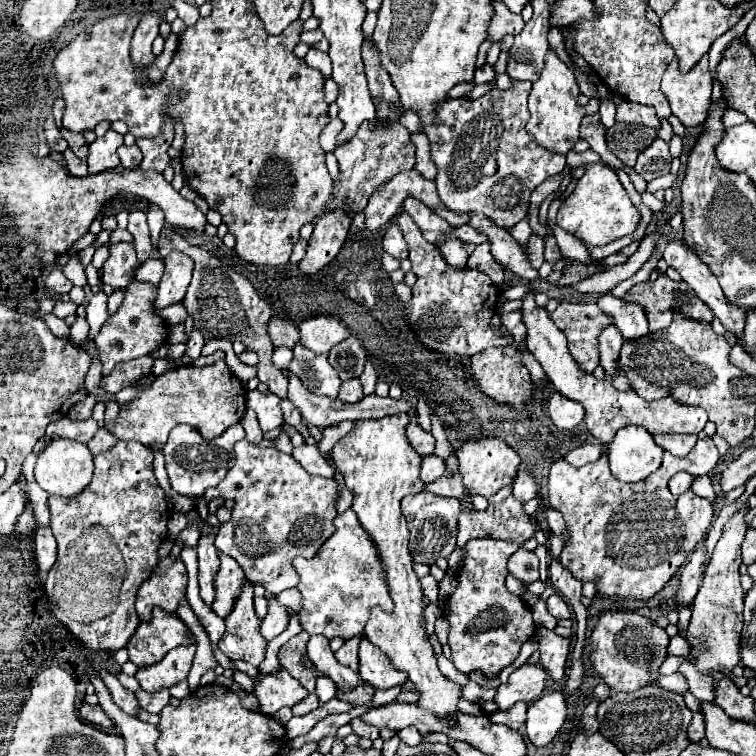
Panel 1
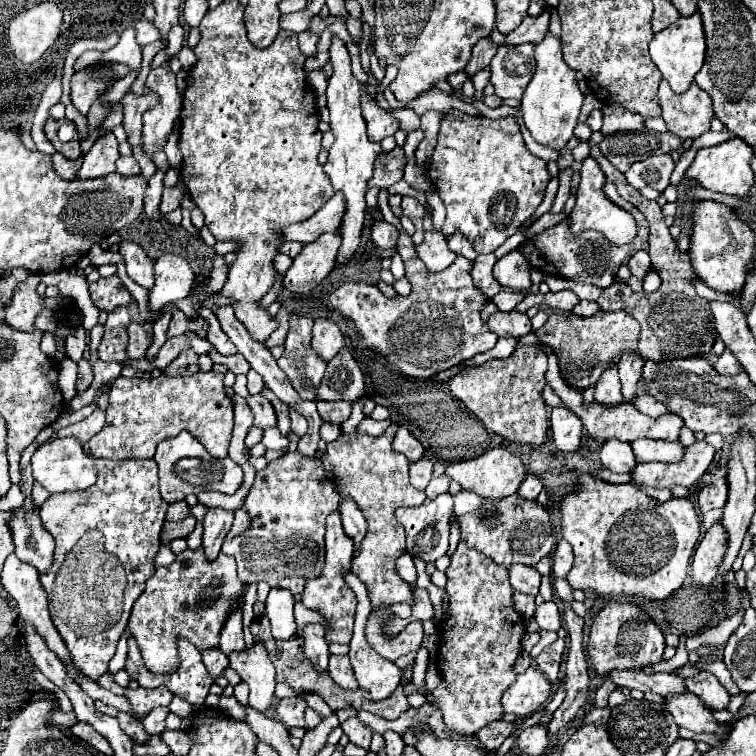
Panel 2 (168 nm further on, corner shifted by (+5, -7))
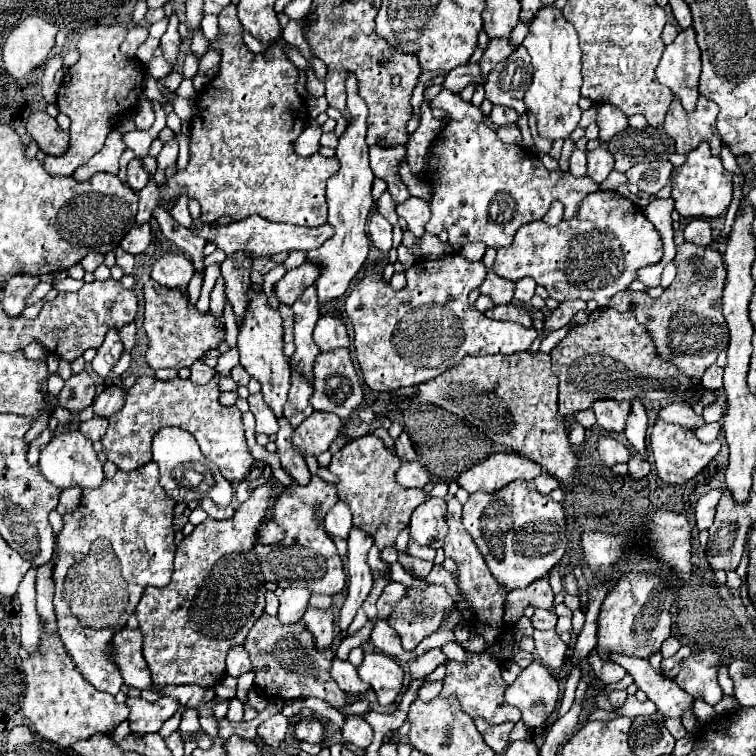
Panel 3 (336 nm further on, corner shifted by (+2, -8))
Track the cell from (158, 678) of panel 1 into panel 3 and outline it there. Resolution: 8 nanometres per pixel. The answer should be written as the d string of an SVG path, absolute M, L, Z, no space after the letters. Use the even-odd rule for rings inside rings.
M127 698L125 704L129 706L129 722L131 732L145 734L157 732L163 722L179 708L179 702L173 698L159 698L157 702L147 702L143 698Z

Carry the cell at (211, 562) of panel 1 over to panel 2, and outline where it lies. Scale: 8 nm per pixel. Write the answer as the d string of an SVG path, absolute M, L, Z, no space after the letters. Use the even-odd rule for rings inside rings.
M220 507L218 509L206 509L202 547L204 547L204 553L208 555L210 561L218 557L222 541L232 527L232 521L234 521L234 511L226 511Z

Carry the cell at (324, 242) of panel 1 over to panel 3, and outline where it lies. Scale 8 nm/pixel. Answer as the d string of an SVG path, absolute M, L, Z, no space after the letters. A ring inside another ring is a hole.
M309 260L293 270L289 270L277 284L275 284L275 292L279 296L279 300L283 304L293 304L303 292L305 288L313 286L315 280L319 278L319 268L315 268Z

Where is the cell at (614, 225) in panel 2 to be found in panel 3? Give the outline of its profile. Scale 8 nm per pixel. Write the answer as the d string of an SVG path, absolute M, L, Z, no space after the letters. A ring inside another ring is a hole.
M605 144L587 152L587 176L591 180L599 184L609 176L611 170L613 170L613 156L609 154Z

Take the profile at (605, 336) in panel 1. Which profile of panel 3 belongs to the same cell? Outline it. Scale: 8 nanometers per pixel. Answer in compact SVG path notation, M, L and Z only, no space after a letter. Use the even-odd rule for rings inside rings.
M597 400L593 404L593 412L597 416L597 426L611 430L611 432L623 432L627 414L631 410L631 404L627 400Z

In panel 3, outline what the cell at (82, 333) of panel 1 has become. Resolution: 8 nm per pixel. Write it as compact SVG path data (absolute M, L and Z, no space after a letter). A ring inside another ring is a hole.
M87 370L71 376L57 396L57 404L69 412L81 412L91 406L95 398L95 382Z

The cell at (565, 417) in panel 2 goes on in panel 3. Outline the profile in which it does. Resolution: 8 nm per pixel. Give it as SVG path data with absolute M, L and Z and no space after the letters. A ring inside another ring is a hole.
M569 422L569 442L579 446L583 444L583 440L585 440L585 428L577 422Z

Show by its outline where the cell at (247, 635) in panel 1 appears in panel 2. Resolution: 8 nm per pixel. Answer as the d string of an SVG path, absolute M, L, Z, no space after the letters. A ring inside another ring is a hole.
M254 643L252 649L230 655L230 667L250 687L248 707L252 707L258 713L264 713L274 707L274 703L276 703L274 667L272 667L266 651L260 647L260 643Z

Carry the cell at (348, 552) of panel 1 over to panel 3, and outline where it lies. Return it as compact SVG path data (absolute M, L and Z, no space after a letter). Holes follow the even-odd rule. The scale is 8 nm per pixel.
M337 502L325 516L325 530L337 538L347 538L351 528L351 510L345 502Z

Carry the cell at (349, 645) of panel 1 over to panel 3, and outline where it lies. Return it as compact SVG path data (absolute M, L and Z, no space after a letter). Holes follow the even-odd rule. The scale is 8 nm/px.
M337 656L333 658L331 664L331 678L339 684L339 688L343 688L349 694L361 694L369 688L367 682L359 680L357 668L349 660L339 660Z

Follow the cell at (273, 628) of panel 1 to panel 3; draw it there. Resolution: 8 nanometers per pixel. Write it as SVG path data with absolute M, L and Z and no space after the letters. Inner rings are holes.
M285 588L283 594L279 596L279 622L281 624L295 624L301 620L305 608L307 608L307 600L309 600L311 592L307 592L307 588Z

